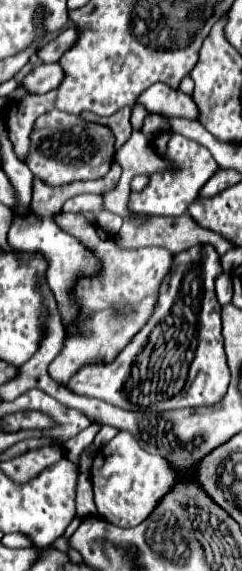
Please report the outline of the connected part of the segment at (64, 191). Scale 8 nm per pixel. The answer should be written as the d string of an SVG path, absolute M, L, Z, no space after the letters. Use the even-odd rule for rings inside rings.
M112 160L110 172L100 178L100 180L90 180L90 182L72 182L72 184L64 184L64 186L48 186L44 182L40 182L38 178L34 178L34 198L32 198L32 210L38 216L54 216L62 210L62 204L68 198L74 198L78 194L102 194L104 190L108 190L110 186L114 186L118 182L118 178L122 176L122 166Z

